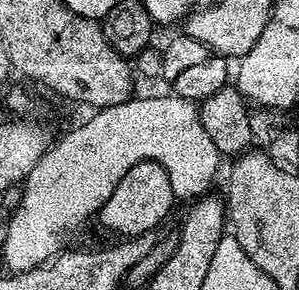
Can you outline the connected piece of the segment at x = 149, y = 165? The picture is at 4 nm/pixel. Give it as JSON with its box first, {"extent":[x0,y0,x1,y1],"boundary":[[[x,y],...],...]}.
{"extent":[96,161,176,237],"boundary":[[[140,161],[132,165],[124,177],[120,177],[120,185],[112,189],[112,197],[108,197],[108,201],[98,210],[96,219],[117,237],[143,235],[145,231],[161,228],[161,223],[169,217],[174,203],[176,196],[164,165],[156,161]]]}

